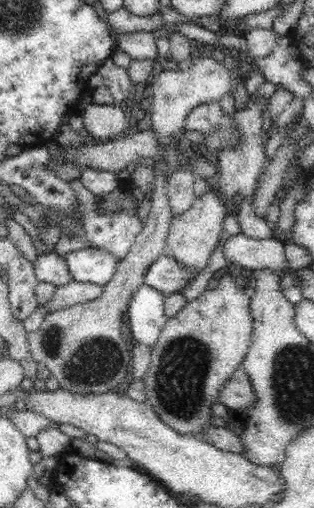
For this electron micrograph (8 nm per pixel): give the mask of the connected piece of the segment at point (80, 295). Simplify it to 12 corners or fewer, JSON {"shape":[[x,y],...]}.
{"shape":[[69,282],[56,286],[45,315],[97,299],[102,287]]}

